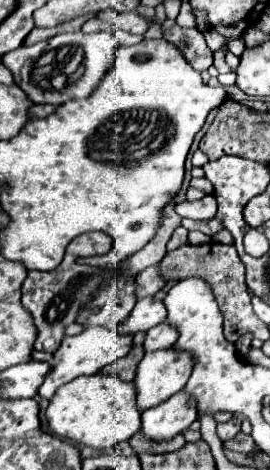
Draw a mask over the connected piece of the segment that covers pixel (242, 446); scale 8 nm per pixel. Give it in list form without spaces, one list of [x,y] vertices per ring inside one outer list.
[[[238,433],[238,437],[226,441],[224,447],[230,449],[230,451],[238,451],[238,453],[250,453],[254,449],[254,441],[252,441],[252,435]]]

